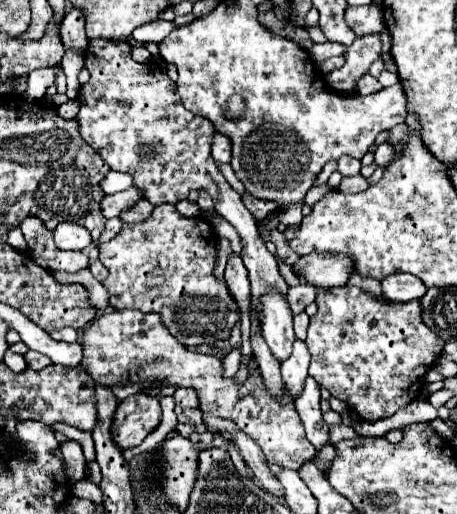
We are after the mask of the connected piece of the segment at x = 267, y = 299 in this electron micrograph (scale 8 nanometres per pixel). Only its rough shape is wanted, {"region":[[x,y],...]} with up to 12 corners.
{"region":[[276,289],[260,297],[262,335],[278,361],[292,353],[288,297]]}

